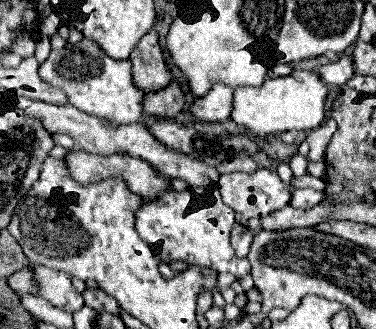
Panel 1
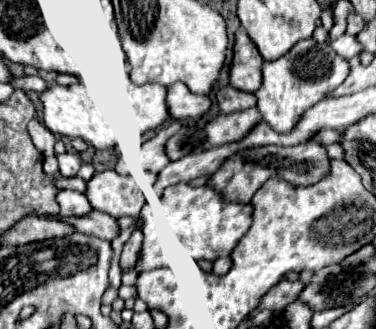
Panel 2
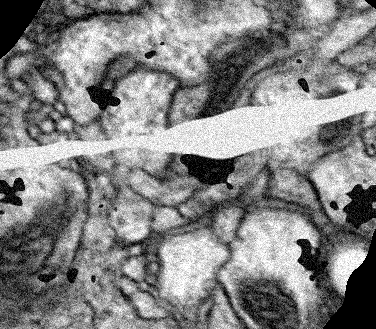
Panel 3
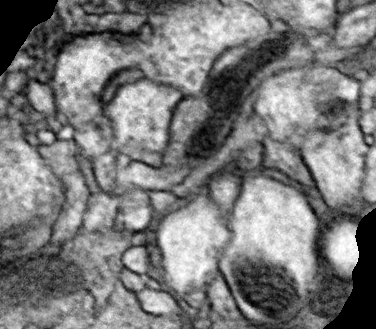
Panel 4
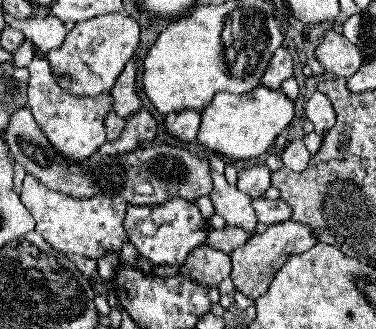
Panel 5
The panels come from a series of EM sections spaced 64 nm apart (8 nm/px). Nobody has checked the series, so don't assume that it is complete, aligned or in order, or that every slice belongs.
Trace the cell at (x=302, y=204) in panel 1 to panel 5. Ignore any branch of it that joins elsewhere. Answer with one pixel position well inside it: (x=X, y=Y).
(x=269, y=212)

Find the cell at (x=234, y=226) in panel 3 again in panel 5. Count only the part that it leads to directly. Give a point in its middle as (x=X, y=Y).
(x=184, y=126)

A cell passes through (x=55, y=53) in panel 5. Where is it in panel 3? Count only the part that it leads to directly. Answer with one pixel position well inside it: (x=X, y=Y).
(x=344, y=179)

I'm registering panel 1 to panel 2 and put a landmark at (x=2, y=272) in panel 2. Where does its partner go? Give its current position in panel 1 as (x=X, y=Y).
(x=366, y=270)

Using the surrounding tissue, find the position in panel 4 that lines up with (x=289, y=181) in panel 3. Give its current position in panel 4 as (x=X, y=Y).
(x=286, y=163)

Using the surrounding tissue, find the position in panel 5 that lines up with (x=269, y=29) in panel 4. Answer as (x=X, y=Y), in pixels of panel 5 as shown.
(x=30, y=170)

